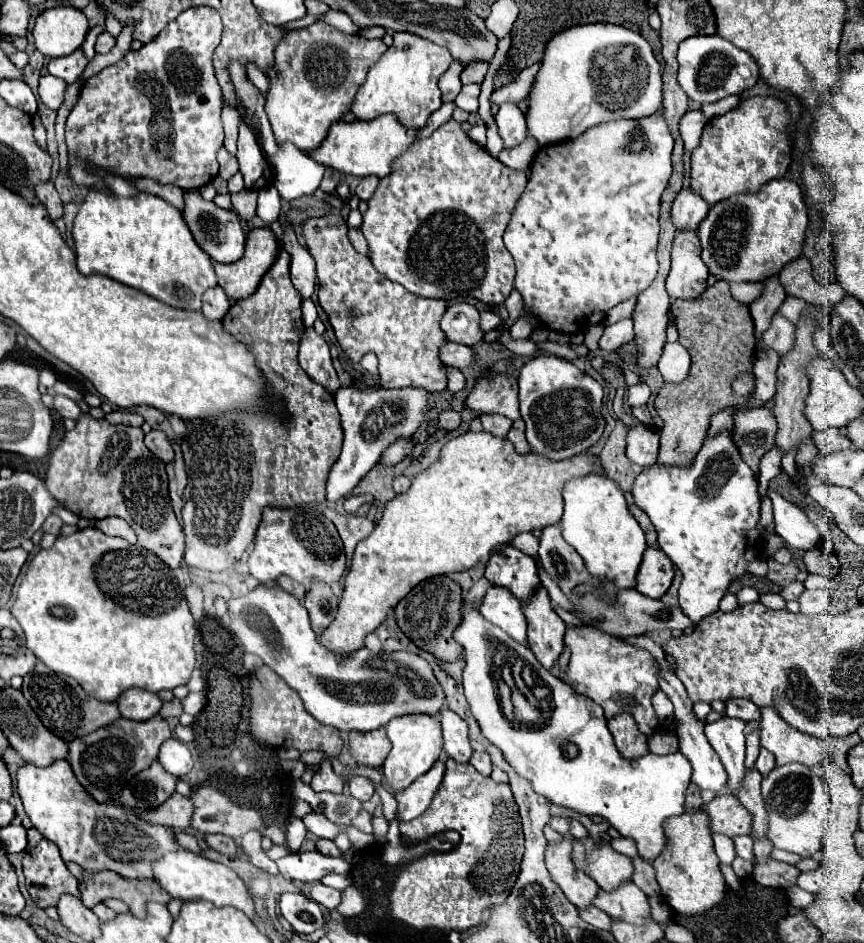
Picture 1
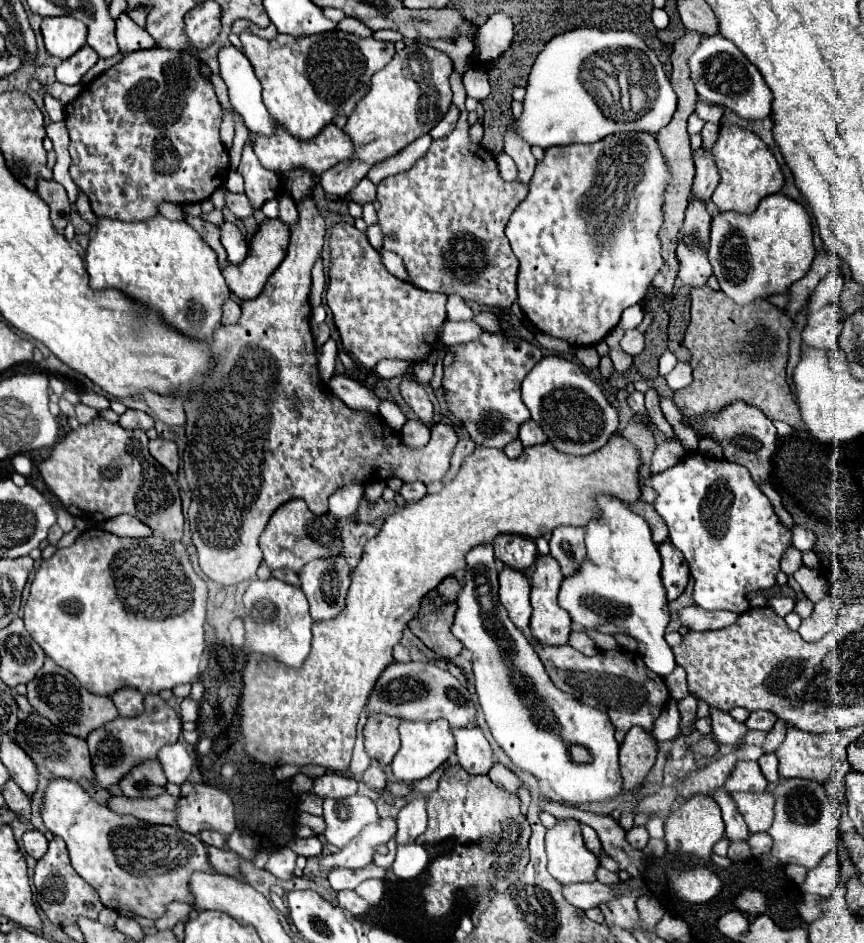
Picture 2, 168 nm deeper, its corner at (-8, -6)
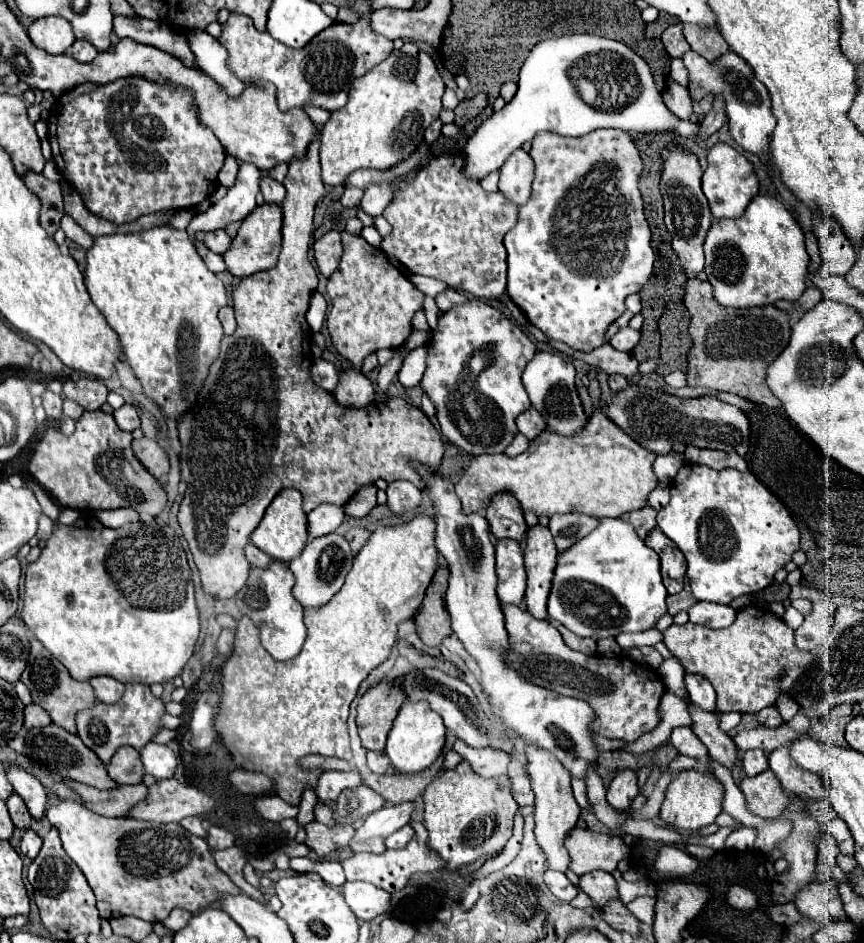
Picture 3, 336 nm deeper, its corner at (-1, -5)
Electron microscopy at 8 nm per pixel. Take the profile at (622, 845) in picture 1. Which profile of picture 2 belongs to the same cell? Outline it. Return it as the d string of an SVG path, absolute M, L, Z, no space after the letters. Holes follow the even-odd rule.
M634 826L626 838L636 850L642 850L648 844L648 832L644 830L644 826Z

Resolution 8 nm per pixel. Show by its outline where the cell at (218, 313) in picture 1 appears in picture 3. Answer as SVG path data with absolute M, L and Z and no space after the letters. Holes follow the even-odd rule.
M223 307L221 311L219 311L219 321L221 321L221 325L223 325L223 329L225 329L225 333L227 335L231 335L233 331L235 331L235 317L233 317L233 307Z

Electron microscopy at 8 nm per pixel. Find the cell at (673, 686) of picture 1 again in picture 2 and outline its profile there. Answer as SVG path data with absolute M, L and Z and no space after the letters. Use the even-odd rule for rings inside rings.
M598 496L598 506L602 506L602 516L598 520L592 520L586 526L586 530L592 530L592 532L586 534L588 554L584 558L584 564L578 568L574 576L568 576L562 582L558 604L570 614L572 622L578 628L632 636L638 642L638 648L642 650L644 664L656 674L668 676L676 668L674 654L664 640L664 632L670 622L670 610L668 610L668 598L666 598L666 590L664 590L662 576L660 576L662 562L660 562L658 548L652 542L650 528L644 518L632 514L632 510L624 502L614 500L612 496Z

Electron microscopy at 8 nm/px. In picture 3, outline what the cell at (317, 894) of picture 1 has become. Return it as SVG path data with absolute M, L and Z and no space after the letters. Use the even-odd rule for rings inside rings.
M361 881L345 883L343 895L345 895L345 903L361 921L371 921L377 915L385 913L389 909L389 899L391 899L387 891Z

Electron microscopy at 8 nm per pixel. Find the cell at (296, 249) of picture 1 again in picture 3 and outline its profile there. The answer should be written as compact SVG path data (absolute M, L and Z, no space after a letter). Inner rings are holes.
M267 175L261 179L261 193L265 197L265 203L277 203L281 205L285 199L285 187L273 179L269 179Z

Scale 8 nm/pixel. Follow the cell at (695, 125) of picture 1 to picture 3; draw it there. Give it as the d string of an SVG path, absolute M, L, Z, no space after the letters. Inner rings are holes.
M673 83L665 93L663 93L663 99L665 99L665 105L669 107L671 113L675 113L679 119L691 119L693 115L693 101L691 101L691 95L685 87Z

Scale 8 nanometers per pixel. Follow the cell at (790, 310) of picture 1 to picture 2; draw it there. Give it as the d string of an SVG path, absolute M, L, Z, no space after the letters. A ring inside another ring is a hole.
M838 264L816 286L810 298L808 322L802 330L802 340L806 344L824 350L838 350L838 340L840 340L838 304L840 304L842 286L844 286L844 276Z

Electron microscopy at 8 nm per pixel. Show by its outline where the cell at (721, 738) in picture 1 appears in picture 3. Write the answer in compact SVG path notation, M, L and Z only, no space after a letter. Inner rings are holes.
M685 675L685 687L687 687L687 693L689 693L689 701L707 711L707 713L717 713L717 705L715 705L715 691L713 691L713 685L699 677L699 675Z

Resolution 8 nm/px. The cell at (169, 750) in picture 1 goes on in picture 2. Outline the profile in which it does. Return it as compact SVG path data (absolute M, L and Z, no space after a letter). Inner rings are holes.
M182 740L164 746L158 752L158 762L162 764L162 770L168 778L168 782L172 782L172 784L186 782L190 768L192 768L192 758L190 758L188 748Z

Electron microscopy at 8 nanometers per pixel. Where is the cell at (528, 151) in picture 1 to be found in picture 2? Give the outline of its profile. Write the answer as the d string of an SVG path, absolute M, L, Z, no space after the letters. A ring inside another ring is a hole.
M506 152L494 156L494 160L498 164L502 180L516 180L516 164L514 164L514 160Z

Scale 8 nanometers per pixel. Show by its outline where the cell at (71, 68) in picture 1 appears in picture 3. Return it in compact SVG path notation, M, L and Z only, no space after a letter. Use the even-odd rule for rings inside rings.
M75 41L71 47L69 47L69 51L65 51L69 57L73 57L73 59L77 59L77 61L81 61L81 63L89 63L89 61L93 61L95 59L95 55L99 53L89 41Z

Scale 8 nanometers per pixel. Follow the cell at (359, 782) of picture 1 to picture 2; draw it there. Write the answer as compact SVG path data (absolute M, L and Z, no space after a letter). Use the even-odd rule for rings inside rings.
M374 762L374 764L364 772L362 782L364 782L368 788L384 788L384 786L386 786L386 774L384 774L382 766L378 766L378 764Z

